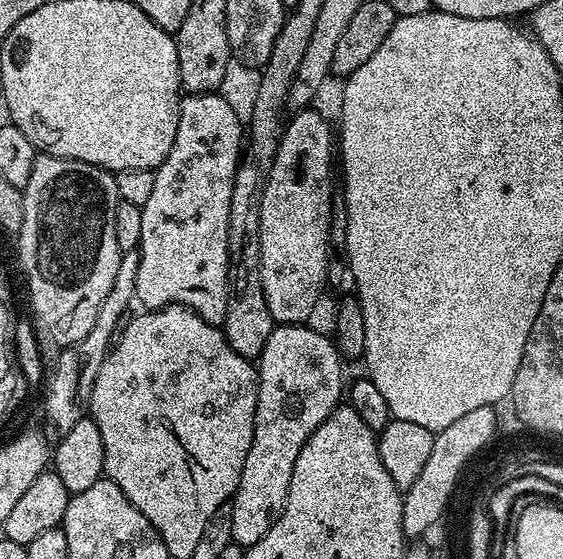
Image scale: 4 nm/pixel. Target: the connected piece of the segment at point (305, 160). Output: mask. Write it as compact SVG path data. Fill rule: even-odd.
M313 107L295 111L293 115L285 121L282 129L282 137L278 143L278 149L272 162L272 170L266 179L266 185L262 191L262 201L260 202L260 274L262 275L262 285L264 286L264 302L268 302L268 314L272 314L275 325L279 324L306 324L309 316L313 314L314 307L318 304L318 299L322 296L322 287L327 287L326 268L332 259L330 248L330 219L332 218L333 200L336 195L334 180L336 184L336 132L330 129L330 124L321 116L314 112Z

